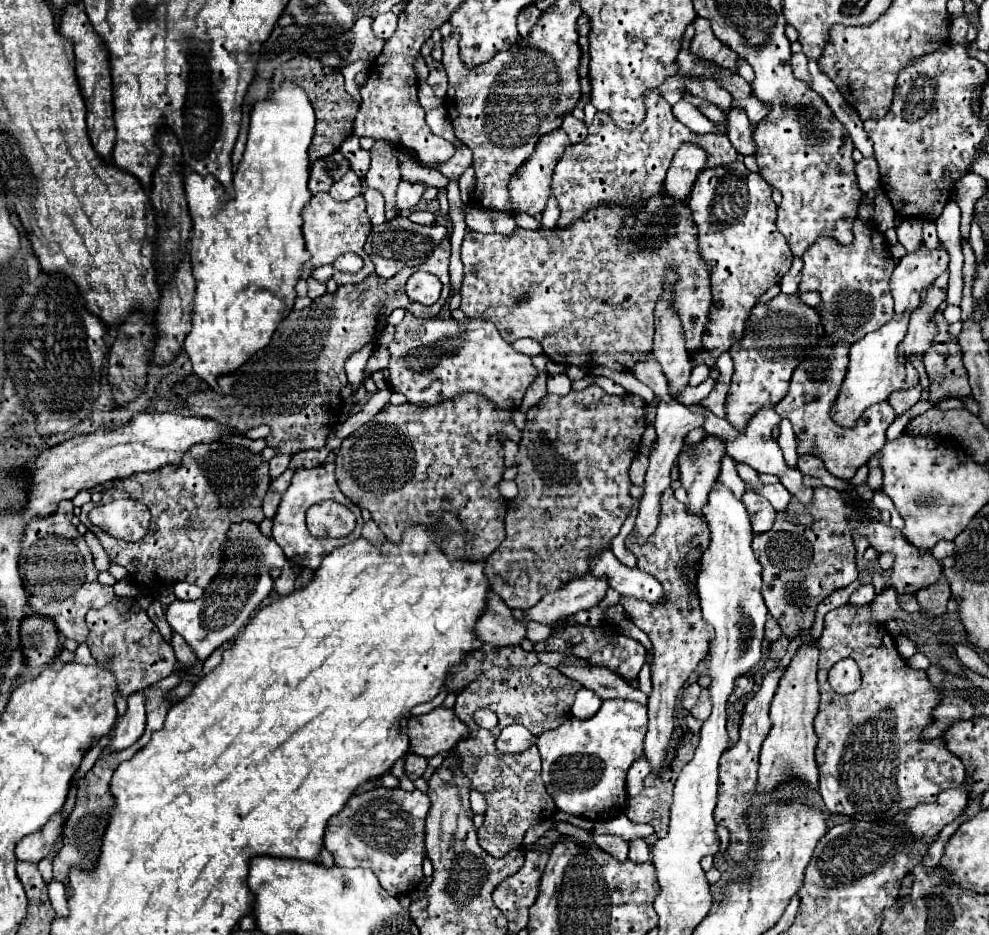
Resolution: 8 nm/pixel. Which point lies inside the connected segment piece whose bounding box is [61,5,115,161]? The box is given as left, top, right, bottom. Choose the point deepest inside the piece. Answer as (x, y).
(92, 64)

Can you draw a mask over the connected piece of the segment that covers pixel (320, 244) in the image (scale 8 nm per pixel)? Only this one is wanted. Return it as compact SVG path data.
M317 193L311 197L311 201L305 205L303 209L303 235L305 235L305 245L307 245L307 251L311 253L311 259L305 263L305 269L303 269L303 279L307 279L311 275L311 267L321 267L321 265L327 265L327 263L333 263L339 255L343 253L357 253L365 265L361 271L357 273L335 273L335 281L337 285L347 285L347 283L361 283L367 275L371 275L375 271L369 255L363 251L363 245L365 245L365 239L371 231L371 221L367 217L367 211L365 211L365 201L363 197L355 197L355 199L349 199L349 201L335 201L329 193Z

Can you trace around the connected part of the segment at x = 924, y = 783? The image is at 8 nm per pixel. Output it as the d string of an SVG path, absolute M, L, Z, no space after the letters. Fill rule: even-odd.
M843 605L843 607L837 607L837 609L829 611L827 617L825 617L823 635L817 639L817 645L819 645L819 649L821 649L819 673L817 673L819 691L821 691L821 707L819 707L819 713L817 713L817 717L815 717L815 731L817 731L817 737L819 737L819 745L817 745L815 755L817 755L819 773L821 773L821 777L819 777L819 793L821 793L823 801L825 801L825 807L827 807L833 815L847 815L847 817L851 817L851 819L855 819L855 821L885 821L885 819L891 819L891 817L895 817L897 813L901 813L901 811L905 811L905 809L917 807L919 803L933 803L933 801L937 799L939 793L943 793L943 791L947 791L947 789L951 789L951 787L959 787L959 785L965 781L965 767L963 767L963 763L961 763L955 755L951 755L951 753L945 749L945 741L943 741L941 737L935 737L933 741L921 737L921 733L933 723L933 709L941 703L941 695L939 695L937 687L929 681L929 677L927 677L925 671L911 669L911 667L907 665L907 661L905 661L903 657L899 657L897 647L895 647L895 641L893 641L891 633L887 631L887 625L873 619L871 607L869 607L869 605L859 607L859 609L855 609L853 605ZM845 657L851 657L851 659L857 661L857 665L859 665L859 669L861 669L861 675L863 675L863 683L861 683L861 687L859 687L855 693L839 695L839 693L835 693L835 691L829 687L827 673L829 673L829 669L831 669L837 661L841 661L841 659L845 659Z

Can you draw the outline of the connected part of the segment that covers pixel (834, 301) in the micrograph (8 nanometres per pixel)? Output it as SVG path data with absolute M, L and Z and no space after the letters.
M855 219L855 241L851 245L841 245L833 237L821 237L817 239L805 253L803 253L803 279L799 285L799 291L817 291L821 295L821 305L819 305L819 315L821 323L825 327L827 339L831 345L835 343L857 343L861 341L867 333L877 331L883 327L887 321L893 319L893 297L889 295L889 277L895 269L895 261L889 253L885 235L871 223L861 223Z

